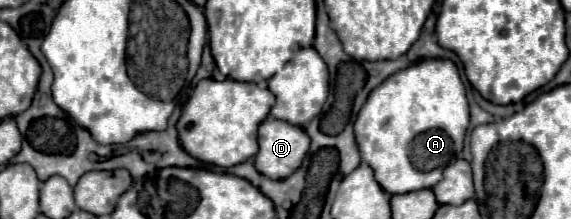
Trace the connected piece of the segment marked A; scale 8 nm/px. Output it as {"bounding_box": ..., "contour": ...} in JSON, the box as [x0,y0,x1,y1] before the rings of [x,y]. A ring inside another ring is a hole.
{"bounding_box":[354,60,470,194],"contour":[[[420,60],[392,76],[368,94],[354,122],[360,156],[374,170],[376,182],[388,194],[432,188],[442,180],[446,164],[464,148],[470,106],[458,66],[452,60]]]}

